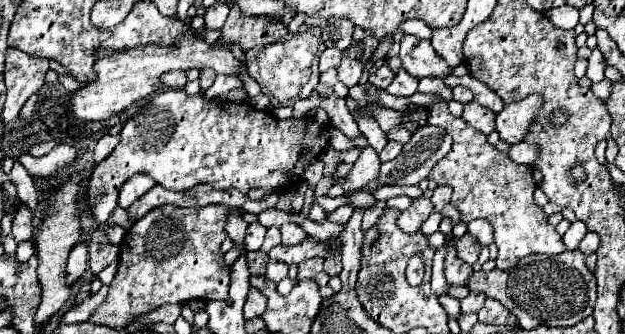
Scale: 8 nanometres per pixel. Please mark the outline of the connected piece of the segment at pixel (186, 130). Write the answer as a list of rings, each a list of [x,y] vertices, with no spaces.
[[[167,90],[157,94],[149,104],[145,104],[123,126],[119,136],[121,140],[117,148],[103,162],[93,166],[85,188],[85,202],[89,208],[87,212],[97,228],[107,224],[109,216],[117,208],[121,186],[133,174],[149,174],[157,184],[173,192],[185,192],[197,184],[209,184],[215,190],[235,188],[241,194],[247,194],[253,188],[291,186],[303,176],[303,170],[309,166],[309,162],[327,146],[329,126],[321,126],[311,118],[279,120],[267,110],[257,110],[245,102],[215,104],[205,100],[201,94],[187,96],[183,90]]]

